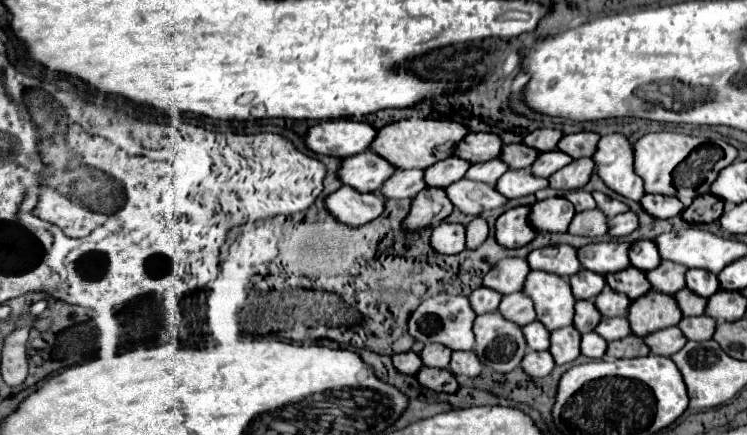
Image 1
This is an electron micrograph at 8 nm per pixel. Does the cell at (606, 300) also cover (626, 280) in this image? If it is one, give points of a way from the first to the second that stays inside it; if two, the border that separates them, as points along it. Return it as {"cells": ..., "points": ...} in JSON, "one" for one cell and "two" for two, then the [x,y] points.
{"cells":"two","points":[[605,285],[608,285],[613,291],[621,293],[621,295],[628,296],[628,298],[631,301]]}

